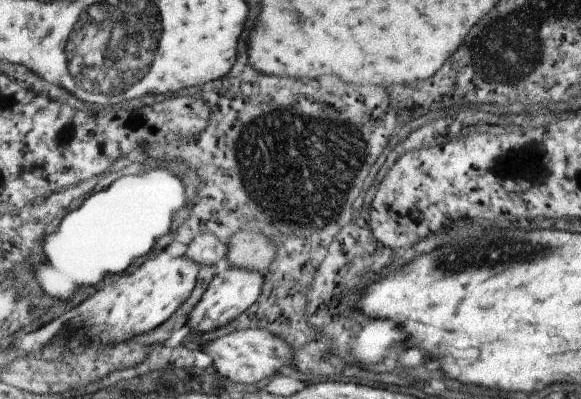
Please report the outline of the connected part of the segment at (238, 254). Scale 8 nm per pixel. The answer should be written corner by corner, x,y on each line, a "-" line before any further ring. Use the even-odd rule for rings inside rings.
239,231
227,240
228,251
222,267
269,272
275,260
277,246
273,240
255,231

